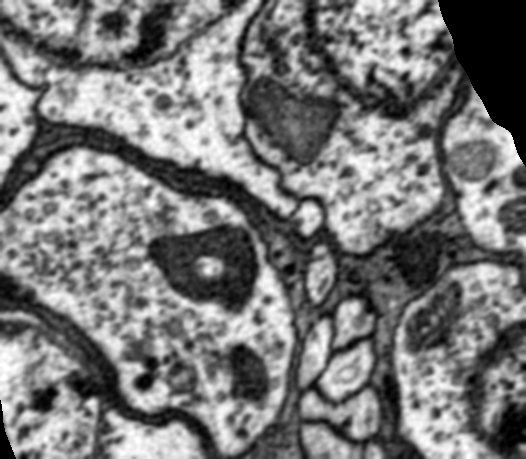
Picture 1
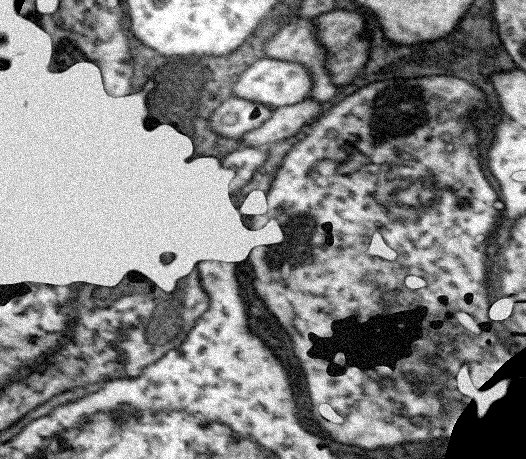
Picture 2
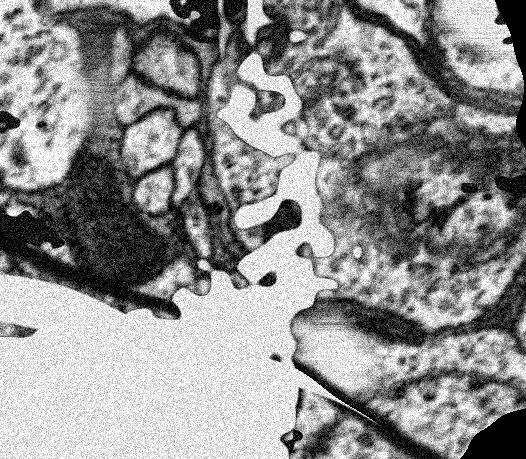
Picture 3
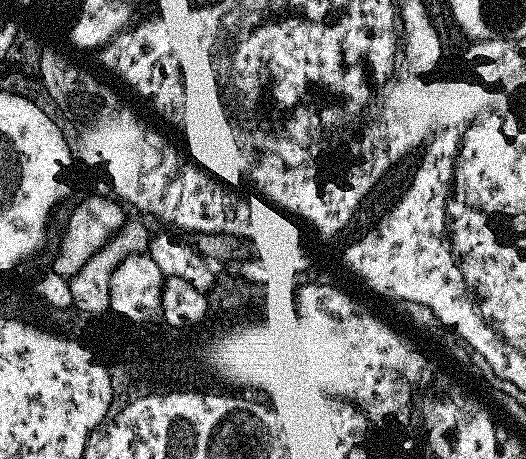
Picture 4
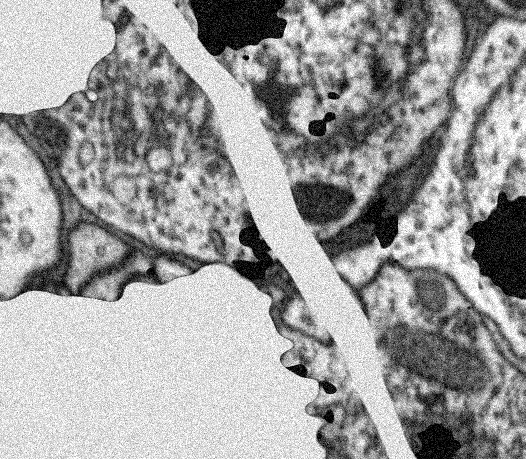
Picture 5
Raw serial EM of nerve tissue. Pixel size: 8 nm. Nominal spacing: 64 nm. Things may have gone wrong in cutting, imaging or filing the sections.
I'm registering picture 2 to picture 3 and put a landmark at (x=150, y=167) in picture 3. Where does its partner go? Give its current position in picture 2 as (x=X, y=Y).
(x=243, y=105)

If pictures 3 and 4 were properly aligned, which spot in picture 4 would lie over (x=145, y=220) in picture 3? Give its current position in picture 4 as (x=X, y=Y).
(x=195, y=319)

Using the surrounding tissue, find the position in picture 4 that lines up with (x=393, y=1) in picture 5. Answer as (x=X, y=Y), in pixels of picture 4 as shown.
(x=389, y=12)

